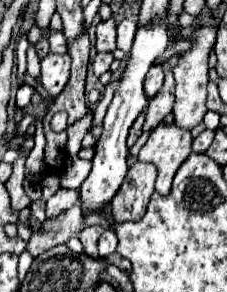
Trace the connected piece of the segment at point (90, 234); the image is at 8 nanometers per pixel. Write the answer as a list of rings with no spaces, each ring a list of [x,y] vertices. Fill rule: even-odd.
[[[90,226],[90,228],[86,228],[86,230],[80,232],[78,238],[80,238],[82,246],[84,246],[84,254],[86,254],[86,256],[90,256],[90,258],[100,258],[96,244],[98,244],[98,236],[100,236],[102,232],[104,232],[102,226]]]

